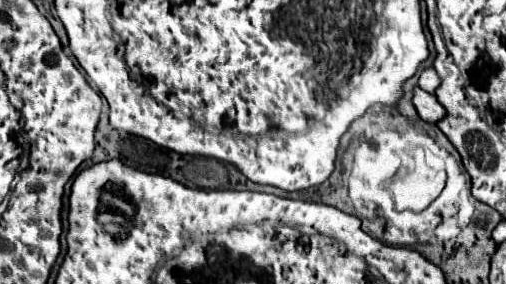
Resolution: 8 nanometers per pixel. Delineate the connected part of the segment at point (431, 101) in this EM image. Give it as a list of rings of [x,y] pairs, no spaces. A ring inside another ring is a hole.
[[[419,86],[413,88],[413,98],[411,98],[411,102],[413,102],[417,114],[419,114],[425,122],[437,122],[437,120],[441,120],[441,118],[445,116],[445,114],[443,114],[445,110],[443,110],[443,106],[437,102],[437,98],[435,98],[433,94],[429,94],[429,92],[423,92]]]

